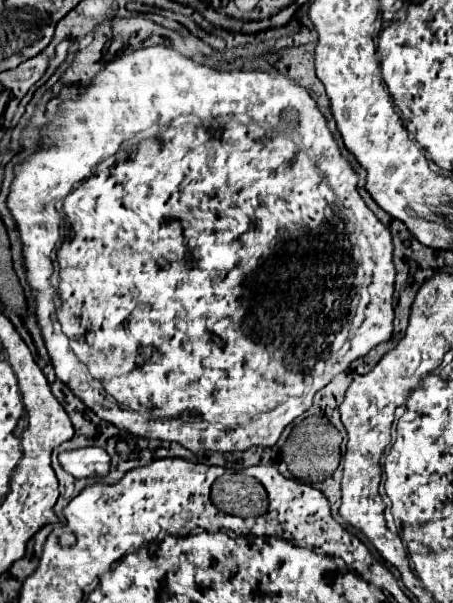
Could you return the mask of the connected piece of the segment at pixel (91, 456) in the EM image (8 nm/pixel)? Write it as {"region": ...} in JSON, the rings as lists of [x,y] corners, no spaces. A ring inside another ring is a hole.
{"region":[[[83,447],[75,451],[59,453],[61,467],[73,477],[91,477],[109,473],[109,455],[101,447]]]}

